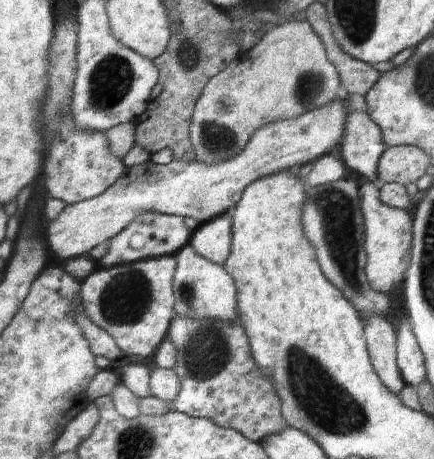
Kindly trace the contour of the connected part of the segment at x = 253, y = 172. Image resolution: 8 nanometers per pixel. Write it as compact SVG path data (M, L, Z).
M341 92L340 97L334 99L325 107L304 113L295 119L272 121L260 127L250 137L246 146L234 158L219 161L213 165L205 165L194 160L190 163L178 160L170 164L159 165L150 160L141 165L124 167L122 176L113 182L102 194L67 206L61 216L52 219L48 225L49 243L52 252L62 260L77 259L88 255L94 246L106 242L120 234L133 218L146 211L156 211L164 214L178 215L184 218L196 218L200 224L211 221L222 215L228 208L234 208L240 200L243 190L255 180L263 176L290 169L296 170L296 164L307 164L322 155L329 153L336 144L341 145L342 135L345 135L345 122L349 113L349 96Z

